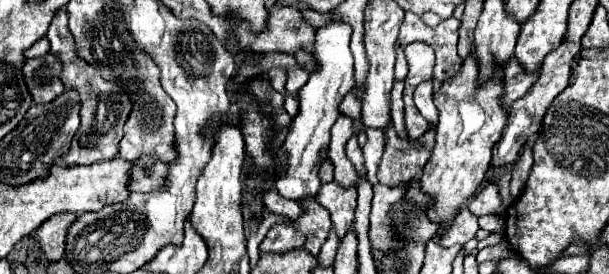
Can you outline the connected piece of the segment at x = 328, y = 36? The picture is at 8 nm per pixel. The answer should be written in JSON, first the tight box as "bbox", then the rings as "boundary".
{"bbox":[276,22,354,200],"boundary":[[[330,22],[326,28],[320,28],[316,32],[316,60],[320,64],[318,72],[310,74],[310,80],[306,86],[300,88],[300,114],[292,118],[290,134],[278,152],[278,168],[276,168],[276,190],[282,198],[288,200],[304,200],[318,192],[320,178],[318,178],[318,162],[320,162],[320,150],[330,144],[330,128],[334,126],[336,118],[340,116],[338,106],[342,98],[354,88],[354,60],[352,52],[348,48],[352,36],[350,24],[342,22]]]}

